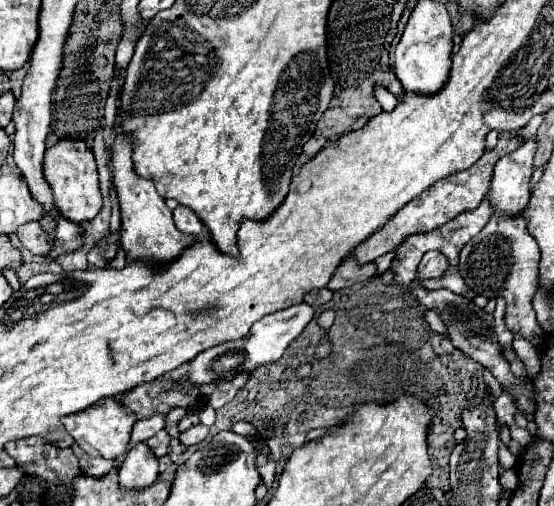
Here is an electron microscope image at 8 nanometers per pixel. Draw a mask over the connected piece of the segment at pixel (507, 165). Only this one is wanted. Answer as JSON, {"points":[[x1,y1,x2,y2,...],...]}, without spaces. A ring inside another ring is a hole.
{"points":[[535,136,523,142,515,152,503,156,495,164,493,182,489,188,489,202,495,212,507,216,517,216,529,202,529,178,533,174,533,154,535,154]]}

